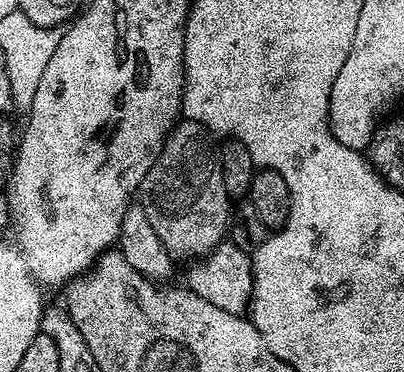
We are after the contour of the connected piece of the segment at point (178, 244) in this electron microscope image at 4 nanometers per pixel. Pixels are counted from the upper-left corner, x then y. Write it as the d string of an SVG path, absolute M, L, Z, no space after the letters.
M183 120L167 135L167 142L161 148L159 159L149 168L143 177L141 187L141 205L149 216L149 224L153 224L153 232L161 236L161 244L176 259L195 260L206 256L224 241L229 234L229 218L227 222L227 205L229 199L225 192L225 176L223 165L219 159L219 150L214 146L212 135L198 122Z

